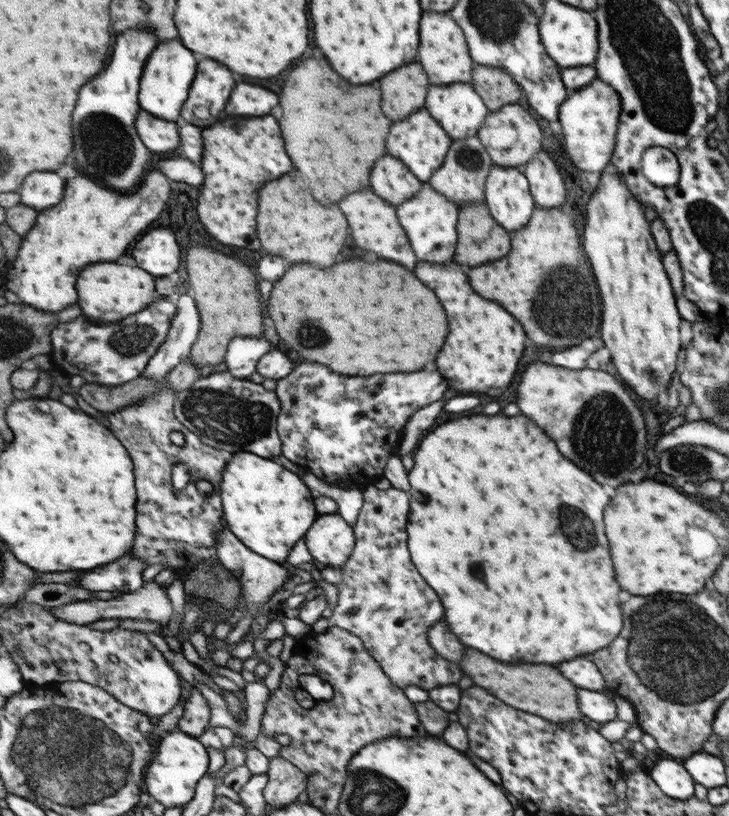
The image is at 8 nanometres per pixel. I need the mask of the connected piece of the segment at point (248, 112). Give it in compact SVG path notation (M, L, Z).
M239 84L233 90L233 98L229 100L229 114L245 114L245 116L265 116L279 104L279 96L267 88L253 84Z

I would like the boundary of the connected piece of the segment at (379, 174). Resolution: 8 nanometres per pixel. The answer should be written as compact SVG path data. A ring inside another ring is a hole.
M385 154L377 166L373 166L373 186L377 196L396 207L419 193L423 183L397 158Z

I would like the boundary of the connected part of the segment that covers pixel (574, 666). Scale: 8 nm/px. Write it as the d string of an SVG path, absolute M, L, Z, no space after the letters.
M573 658L567 662L557 664L557 668L561 670L561 674L565 674L565 678L569 678L577 690L591 690L601 692L605 690L605 680L601 672L597 670L595 663L585 658Z

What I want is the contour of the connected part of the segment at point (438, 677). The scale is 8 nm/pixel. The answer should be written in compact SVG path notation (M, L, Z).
M369 486L363 491L363 504L357 513L352 526L355 534L354 553L342 566L343 578L336 586L338 604L333 614L323 622L315 623L313 632L320 633L321 627L339 626L349 630L361 640L365 650L384 670L385 676L403 690L405 686L417 686L427 692L445 685L456 685L461 672L457 664L441 658L428 642L428 628L437 621L443 620L443 606L433 589L417 572L411 561L407 540L407 524L409 521L409 495L404 490L389 488L378 490L377 486Z

